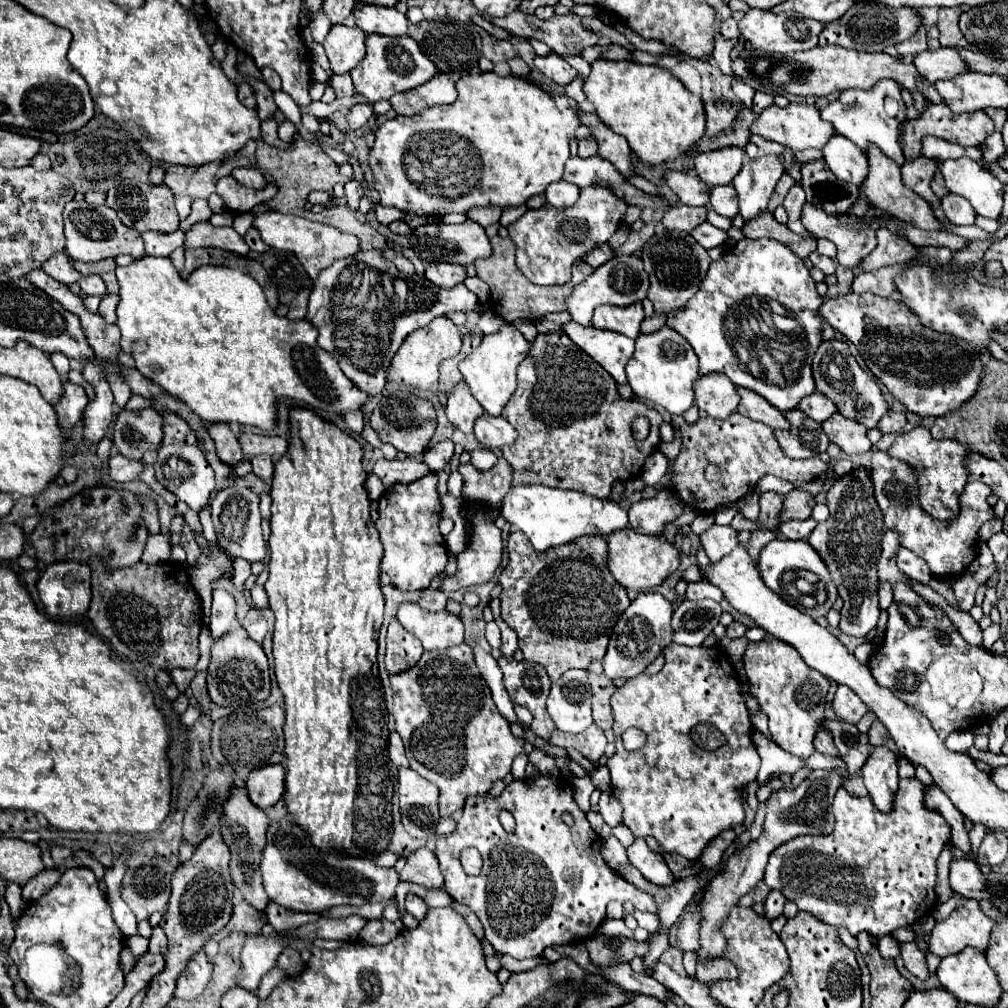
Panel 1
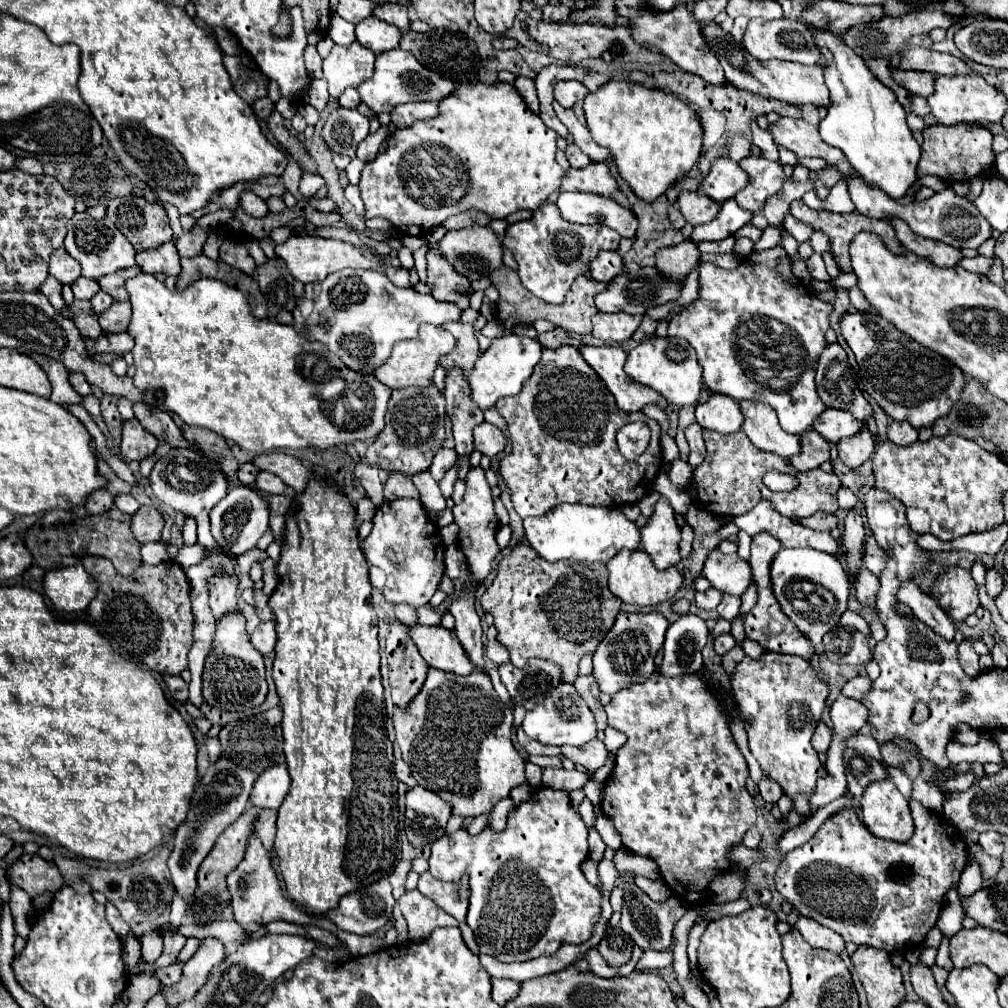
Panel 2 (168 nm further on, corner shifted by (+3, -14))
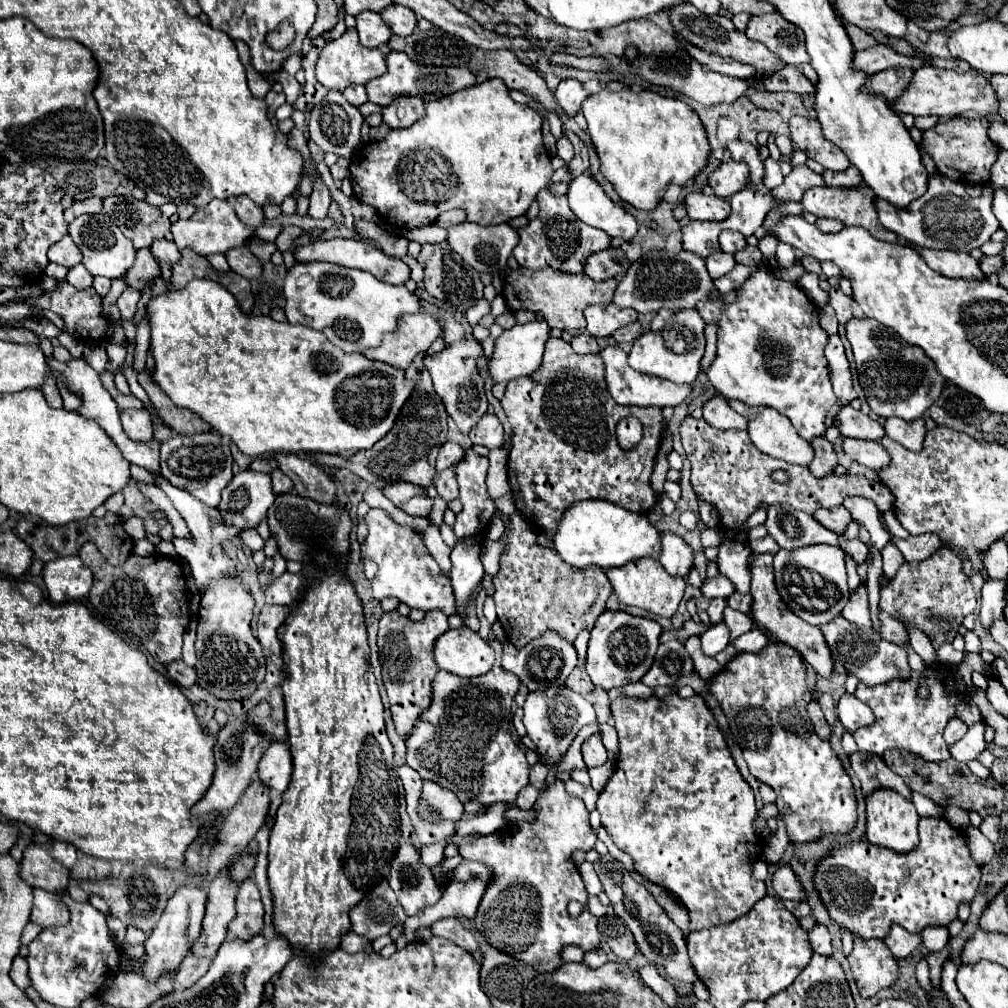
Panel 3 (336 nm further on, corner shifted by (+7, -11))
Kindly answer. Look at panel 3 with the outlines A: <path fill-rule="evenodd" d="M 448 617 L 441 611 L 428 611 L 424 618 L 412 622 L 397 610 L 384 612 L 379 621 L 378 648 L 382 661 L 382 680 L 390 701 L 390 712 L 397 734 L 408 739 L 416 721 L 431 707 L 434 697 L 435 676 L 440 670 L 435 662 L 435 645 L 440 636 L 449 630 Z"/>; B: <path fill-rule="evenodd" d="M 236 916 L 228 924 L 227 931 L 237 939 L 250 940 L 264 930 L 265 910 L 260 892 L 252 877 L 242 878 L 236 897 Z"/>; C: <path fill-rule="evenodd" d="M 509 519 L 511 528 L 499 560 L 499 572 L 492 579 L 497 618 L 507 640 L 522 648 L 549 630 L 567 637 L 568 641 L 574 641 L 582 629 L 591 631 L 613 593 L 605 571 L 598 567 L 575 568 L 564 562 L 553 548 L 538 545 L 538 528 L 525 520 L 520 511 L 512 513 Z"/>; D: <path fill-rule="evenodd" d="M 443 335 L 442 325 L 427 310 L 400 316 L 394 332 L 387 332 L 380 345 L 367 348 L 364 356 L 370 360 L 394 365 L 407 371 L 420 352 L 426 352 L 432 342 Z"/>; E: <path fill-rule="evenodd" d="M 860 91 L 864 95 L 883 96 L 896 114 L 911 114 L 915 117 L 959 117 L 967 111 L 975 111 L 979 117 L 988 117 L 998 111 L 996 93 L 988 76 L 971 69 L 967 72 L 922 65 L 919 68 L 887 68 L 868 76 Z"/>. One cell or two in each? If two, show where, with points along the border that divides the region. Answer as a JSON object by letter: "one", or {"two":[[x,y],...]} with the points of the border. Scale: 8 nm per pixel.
{"A":"one","B":"one","C":"one","D":"one","E":{"two":[[913,69],[913,73],[904,89],[889,103]]}}

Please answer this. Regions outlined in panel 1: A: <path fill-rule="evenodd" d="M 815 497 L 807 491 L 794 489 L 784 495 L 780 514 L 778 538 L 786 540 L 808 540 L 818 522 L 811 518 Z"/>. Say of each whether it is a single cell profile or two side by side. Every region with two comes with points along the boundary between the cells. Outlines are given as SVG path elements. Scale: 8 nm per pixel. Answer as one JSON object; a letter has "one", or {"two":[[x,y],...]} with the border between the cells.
{"A":{"two":[[810,518],[790,518],[780,522]]}}

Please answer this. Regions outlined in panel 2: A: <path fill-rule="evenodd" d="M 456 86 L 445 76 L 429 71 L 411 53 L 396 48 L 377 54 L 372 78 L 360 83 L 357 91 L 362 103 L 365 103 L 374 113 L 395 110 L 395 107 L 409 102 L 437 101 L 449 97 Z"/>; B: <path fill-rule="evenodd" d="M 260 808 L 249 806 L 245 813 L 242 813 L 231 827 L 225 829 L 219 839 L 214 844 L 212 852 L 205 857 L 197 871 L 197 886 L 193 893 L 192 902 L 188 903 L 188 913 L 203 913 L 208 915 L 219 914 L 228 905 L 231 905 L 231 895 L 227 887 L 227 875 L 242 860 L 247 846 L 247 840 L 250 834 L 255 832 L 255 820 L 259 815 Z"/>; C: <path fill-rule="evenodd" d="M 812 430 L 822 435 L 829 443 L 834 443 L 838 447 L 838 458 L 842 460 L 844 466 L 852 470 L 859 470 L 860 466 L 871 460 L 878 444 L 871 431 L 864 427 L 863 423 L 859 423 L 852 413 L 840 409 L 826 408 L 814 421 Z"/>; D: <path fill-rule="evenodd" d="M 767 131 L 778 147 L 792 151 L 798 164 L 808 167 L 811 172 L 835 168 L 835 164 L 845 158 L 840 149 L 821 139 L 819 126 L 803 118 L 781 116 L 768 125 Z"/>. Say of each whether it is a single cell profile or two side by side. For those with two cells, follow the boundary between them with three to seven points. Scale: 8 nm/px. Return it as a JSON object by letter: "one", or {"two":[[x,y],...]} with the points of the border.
{"A":"one","B":"one","C":{"two":[[863,426],[855,434],[840,438],[835,444]]},"D":{"two":[[797,159],[807,156],[819,156],[834,164]]}}

